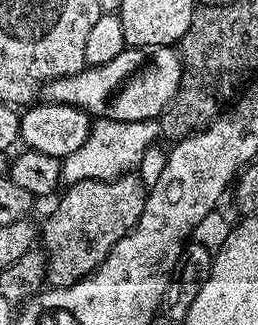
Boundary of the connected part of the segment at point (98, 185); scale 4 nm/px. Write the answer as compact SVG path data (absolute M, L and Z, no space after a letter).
M125 175L110 181L82 180L69 184L61 197L56 210L49 215L42 225L43 252L48 255L47 284L57 288L68 288L75 281L83 280L108 258L110 251L118 240L124 238L141 218L145 209L147 188L140 187L134 175Z

